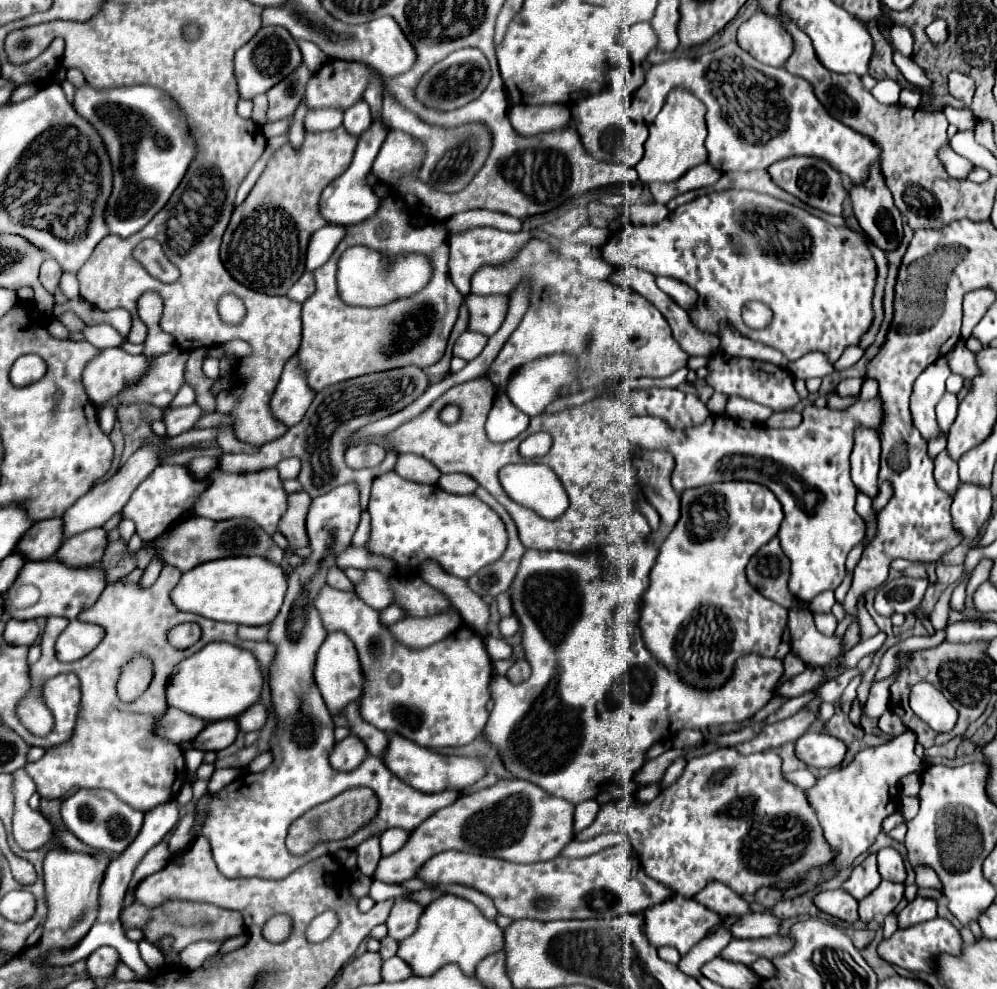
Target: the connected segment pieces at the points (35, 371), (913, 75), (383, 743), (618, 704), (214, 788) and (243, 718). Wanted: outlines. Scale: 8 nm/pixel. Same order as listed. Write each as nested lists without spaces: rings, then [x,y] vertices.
[[[28,353],[14,361],[12,371],[10,371],[10,381],[18,387],[24,387],[24,385],[40,381],[40,377],[44,377],[44,373],[46,373],[44,359],[40,355]]]
[[[894,51],[894,63],[896,63],[896,67],[900,69],[900,73],[904,75],[904,79],[906,79],[908,83],[912,83],[912,85],[916,85],[916,87],[922,87],[922,89],[930,85],[930,81],[926,79],[924,71],[922,71],[910,57],[904,57],[904,55],[900,55],[900,53]]]
[[[350,703],[344,711],[344,715],[348,717],[350,725],[352,725],[352,733],[362,737],[362,741],[368,747],[368,753],[374,757],[380,757],[384,761],[386,749],[388,749],[388,735],[376,727],[372,727],[370,723],[362,721],[358,715],[358,703]]]
[[[602,547],[594,553],[584,553],[584,555],[572,555],[572,553],[560,553],[560,551],[534,551],[534,549],[526,549],[522,561],[520,561],[520,569],[508,589],[510,597],[512,597],[512,609],[514,615],[520,621],[520,631],[522,631],[522,647],[524,647],[524,655],[526,659],[532,663],[532,677],[524,683],[510,683],[505,676],[493,675],[490,681],[490,697],[494,701],[494,709],[490,713],[490,721],[484,729],[486,739],[492,741],[492,745],[500,751],[504,765],[508,767],[508,771],[512,771],[518,779],[526,779],[538,787],[542,787],[544,791],[548,791],[550,795],[562,797],[574,805],[594,799],[598,795],[598,789],[604,781],[632,781],[634,773],[644,765],[644,753],[646,749],[660,741],[660,739],[668,739],[672,735],[676,735],[682,729],[692,729],[692,731],[704,731],[704,729],[712,729],[716,725],[724,725],[724,723],[740,723],[746,717],[754,715],[758,709],[762,709],[770,699],[770,691],[776,685],[776,681],[782,675],[782,661],[780,659],[766,659],[766,657],[756,657],[750,655],[746,659],[740,659],[736,665],[736,673],[732,675],[732,679],[728,681],[728,685],[724,685],[718,691],[696,691],[686,687],[674,673],[670,673],[668,669],[664,669],[662,665],[658,665],[654,661],[654,657],[648,653],[648,649],[642,643],[640,637],[640,627],[638,627],[638,611],[640,611],[640,599],[644,595],[648,587],[648,575],[638,579],[632,573],[632,553],[628,547]]]
[[[216,769],[212,779],[210,779],[210,787],[208,791],[210,793],[218,793],[220,789],[224,789],[228,783],[232,783],[242,771],[240,769]]]
[[[254,703],[250,709],[246,709],[240,717],[238,717],[238,725],[240,731],[248,733],[248,731],[258,731],[266,721],[266,709],[262,703]]]

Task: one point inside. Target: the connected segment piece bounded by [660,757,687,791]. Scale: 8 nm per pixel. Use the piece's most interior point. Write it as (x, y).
(676, 768)

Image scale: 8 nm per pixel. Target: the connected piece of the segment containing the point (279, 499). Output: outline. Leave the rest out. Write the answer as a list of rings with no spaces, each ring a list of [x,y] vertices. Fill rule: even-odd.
[[[158,465],[122,509],[126,519],[136,523],[136,533],[144,543],[156,539],[176,523],[190,517],[208,517],[208,519],[234,519],[248,517],[256,521],[265,532],[273,535],[277,531],[280,517],[288,509],[288,493],[284,491],[282,479],[276,469],[262,469],[254,473],[224,473],[220,469],[212,471],[204,479],[196,479],[182,465]]]

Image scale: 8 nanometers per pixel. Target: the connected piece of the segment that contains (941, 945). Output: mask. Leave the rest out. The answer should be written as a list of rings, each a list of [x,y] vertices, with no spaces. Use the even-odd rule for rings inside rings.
[[[936,917],[932,921],[924,921],[920,925],[912,925],[912,929],[898,929],[890,939],[884,939],[878,945],[878,955],[884,961],[888,961],[892,965],[898,965],[902,969],[932,973],[932,959],[936,957],[936,953],[958,955],[960,949],[962,949],[960,931],[948,919]]]

